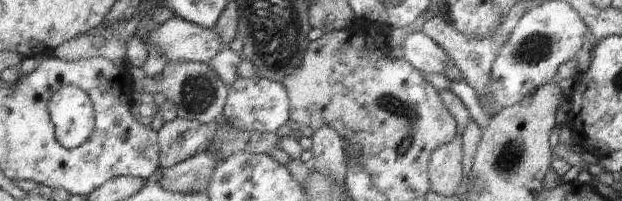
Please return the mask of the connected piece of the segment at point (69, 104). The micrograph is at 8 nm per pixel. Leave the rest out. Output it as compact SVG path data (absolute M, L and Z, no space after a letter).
M61 86L49 102L57 140L65 148L85 144L96 127L96 112L91 97L78 86Z

